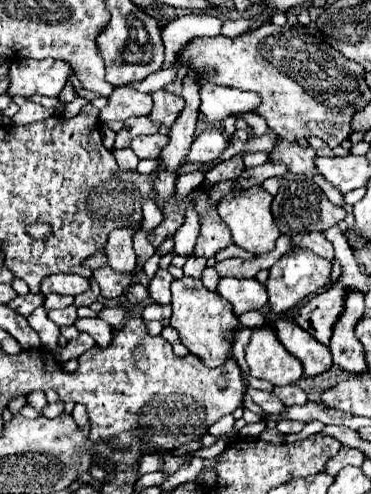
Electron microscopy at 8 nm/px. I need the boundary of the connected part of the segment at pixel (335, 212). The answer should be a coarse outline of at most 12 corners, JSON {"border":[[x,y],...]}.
{"border":[[281,177],[271,213],[285,235],[345,217],[313,179]]}

